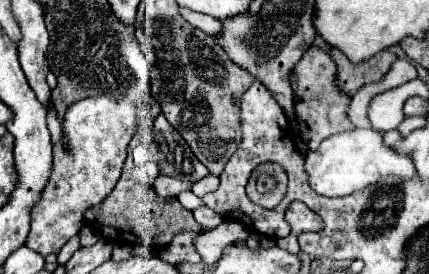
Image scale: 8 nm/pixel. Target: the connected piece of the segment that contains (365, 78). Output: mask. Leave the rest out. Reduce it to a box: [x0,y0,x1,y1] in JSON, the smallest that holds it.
[328,48,398,96]

